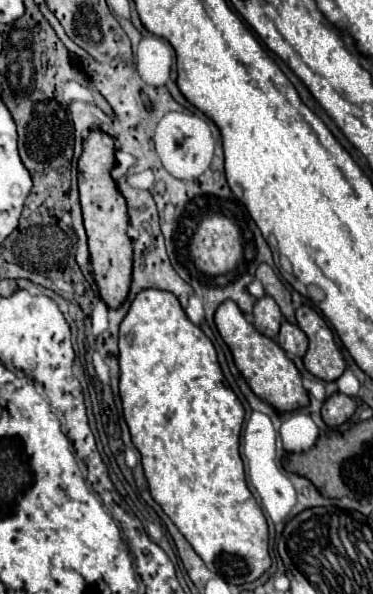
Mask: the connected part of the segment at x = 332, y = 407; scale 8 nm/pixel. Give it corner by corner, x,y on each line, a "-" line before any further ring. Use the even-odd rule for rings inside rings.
333,393
331,397
325,399
321,415
329,427
337,427
337,425
343,425
355,413
355,409
357,409
357,403
353,397
343,393

